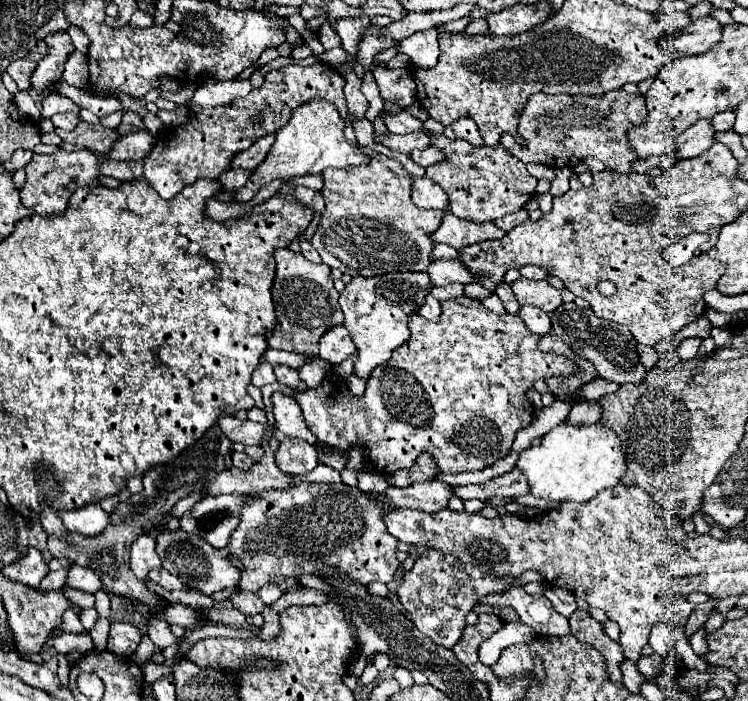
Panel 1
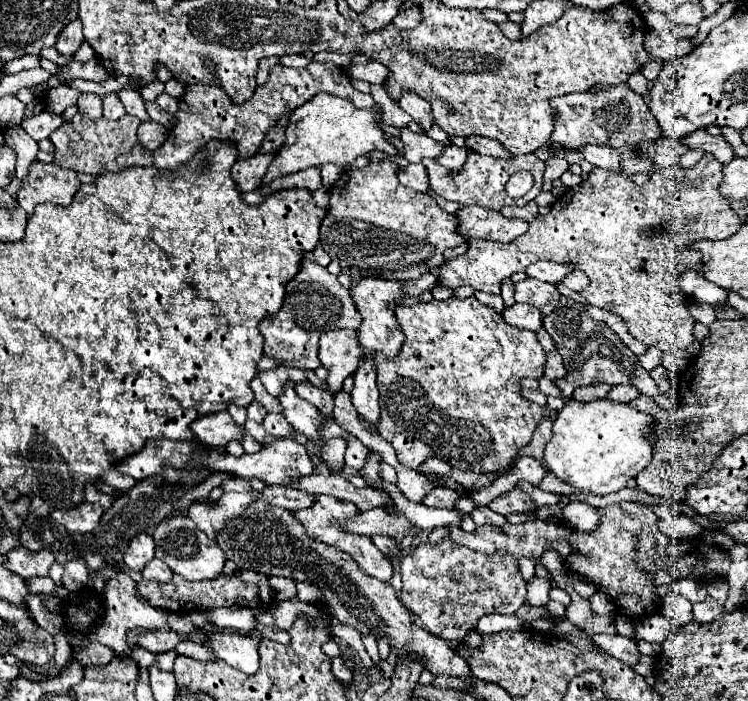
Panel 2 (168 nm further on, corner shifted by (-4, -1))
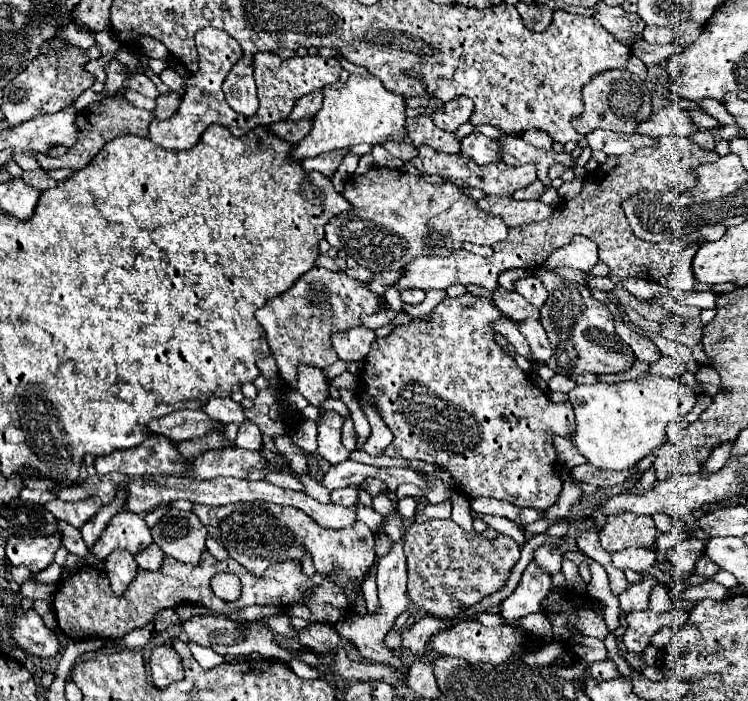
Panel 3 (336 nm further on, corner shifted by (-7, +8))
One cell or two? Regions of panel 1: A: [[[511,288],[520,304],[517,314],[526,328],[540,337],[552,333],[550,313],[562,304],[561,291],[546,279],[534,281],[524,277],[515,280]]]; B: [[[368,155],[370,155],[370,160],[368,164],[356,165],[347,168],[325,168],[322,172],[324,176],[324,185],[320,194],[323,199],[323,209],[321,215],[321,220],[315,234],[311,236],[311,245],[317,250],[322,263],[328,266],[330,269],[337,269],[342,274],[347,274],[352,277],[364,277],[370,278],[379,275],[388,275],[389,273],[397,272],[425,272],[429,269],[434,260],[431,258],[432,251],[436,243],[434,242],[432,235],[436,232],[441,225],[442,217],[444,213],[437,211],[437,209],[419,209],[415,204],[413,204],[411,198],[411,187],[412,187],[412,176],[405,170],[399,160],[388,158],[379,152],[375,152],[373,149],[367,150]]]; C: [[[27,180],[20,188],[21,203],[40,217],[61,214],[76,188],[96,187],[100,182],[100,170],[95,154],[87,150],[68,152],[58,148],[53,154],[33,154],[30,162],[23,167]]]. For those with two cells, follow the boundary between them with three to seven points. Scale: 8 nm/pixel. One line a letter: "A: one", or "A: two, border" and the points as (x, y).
A: two, border (520, 306), (523, 304), (536, 305), (549, 315)
B: one
C: one

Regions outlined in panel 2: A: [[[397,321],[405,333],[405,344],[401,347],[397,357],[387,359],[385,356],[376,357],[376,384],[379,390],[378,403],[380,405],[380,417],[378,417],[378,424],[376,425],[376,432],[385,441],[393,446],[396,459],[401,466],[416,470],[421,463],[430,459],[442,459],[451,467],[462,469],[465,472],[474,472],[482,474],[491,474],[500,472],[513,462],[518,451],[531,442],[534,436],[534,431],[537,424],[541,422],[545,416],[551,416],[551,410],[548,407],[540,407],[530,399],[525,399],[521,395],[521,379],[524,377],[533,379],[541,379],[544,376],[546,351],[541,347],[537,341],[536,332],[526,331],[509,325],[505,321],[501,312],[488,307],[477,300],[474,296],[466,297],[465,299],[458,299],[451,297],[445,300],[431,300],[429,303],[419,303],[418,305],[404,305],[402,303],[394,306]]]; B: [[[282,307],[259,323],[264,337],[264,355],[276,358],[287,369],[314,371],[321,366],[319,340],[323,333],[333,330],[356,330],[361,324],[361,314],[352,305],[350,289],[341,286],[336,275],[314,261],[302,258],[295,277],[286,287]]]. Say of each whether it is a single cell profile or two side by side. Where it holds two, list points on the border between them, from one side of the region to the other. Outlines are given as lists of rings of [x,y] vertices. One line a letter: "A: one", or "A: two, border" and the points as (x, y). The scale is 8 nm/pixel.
A: one
B: one

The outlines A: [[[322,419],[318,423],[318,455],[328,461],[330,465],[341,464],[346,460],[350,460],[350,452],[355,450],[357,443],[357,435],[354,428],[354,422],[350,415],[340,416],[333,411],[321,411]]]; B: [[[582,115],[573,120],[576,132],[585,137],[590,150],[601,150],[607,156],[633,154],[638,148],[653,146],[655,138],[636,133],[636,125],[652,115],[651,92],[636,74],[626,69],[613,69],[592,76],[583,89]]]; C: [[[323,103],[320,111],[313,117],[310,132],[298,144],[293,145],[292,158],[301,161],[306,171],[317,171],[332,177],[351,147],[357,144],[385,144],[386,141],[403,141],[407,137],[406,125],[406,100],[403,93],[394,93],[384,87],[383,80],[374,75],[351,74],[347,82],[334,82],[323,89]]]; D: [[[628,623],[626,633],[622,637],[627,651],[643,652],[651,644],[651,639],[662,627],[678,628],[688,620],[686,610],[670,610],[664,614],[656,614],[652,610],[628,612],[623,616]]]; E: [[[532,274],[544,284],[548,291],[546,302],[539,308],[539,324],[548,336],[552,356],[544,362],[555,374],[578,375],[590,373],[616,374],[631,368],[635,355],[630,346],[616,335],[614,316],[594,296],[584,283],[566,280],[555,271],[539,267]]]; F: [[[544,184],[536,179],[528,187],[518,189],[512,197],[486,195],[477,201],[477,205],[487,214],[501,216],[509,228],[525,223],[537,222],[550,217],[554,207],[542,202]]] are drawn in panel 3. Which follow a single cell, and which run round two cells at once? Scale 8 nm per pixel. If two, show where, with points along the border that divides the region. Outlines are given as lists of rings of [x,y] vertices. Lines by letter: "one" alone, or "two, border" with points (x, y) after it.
A: two, border (343, 417), (340, 428), (340, 441), (349, 452)
B: two, border (635, 133), (596, 128), (584, 136)
C: two, border (350, 147), (326, 151), (304, 158), (301, 161)
D: one
E: one
F: two, border (511, 197), (520, 200), (539, 199)

